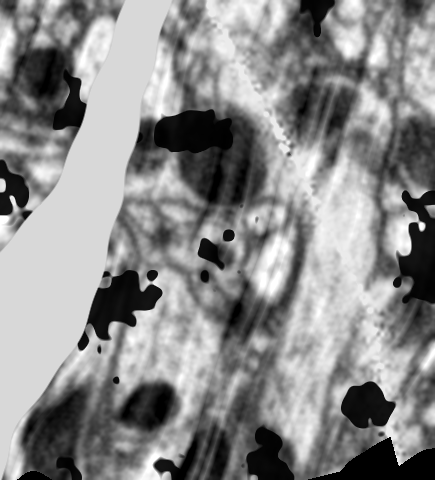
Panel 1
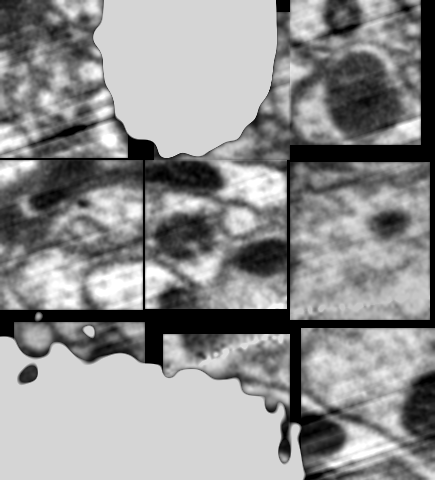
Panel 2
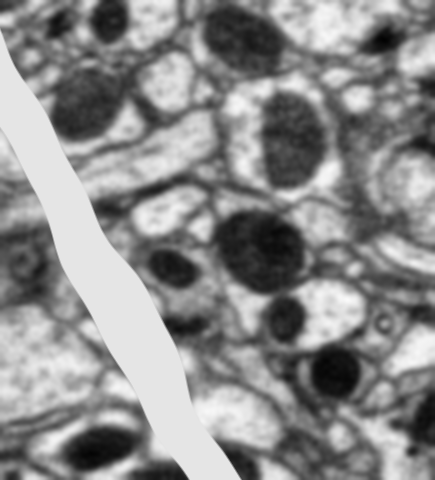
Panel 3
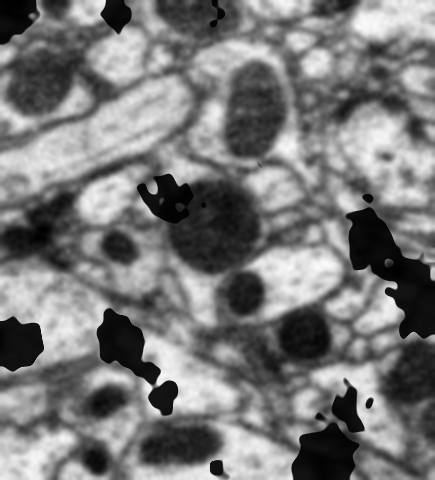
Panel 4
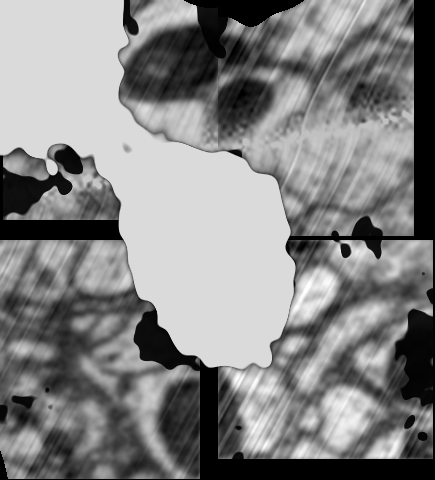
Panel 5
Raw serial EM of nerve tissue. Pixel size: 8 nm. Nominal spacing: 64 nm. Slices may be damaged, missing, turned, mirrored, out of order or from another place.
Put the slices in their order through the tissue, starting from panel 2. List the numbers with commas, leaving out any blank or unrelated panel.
2, 5, 3, 4, 1

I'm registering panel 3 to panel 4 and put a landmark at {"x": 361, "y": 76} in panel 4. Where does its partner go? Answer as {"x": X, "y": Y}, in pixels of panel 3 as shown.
{"x": 405, "y": 115}

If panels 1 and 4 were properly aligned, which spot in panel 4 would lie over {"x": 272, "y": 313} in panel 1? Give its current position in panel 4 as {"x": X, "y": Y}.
{"x": 54, "y": 210}

